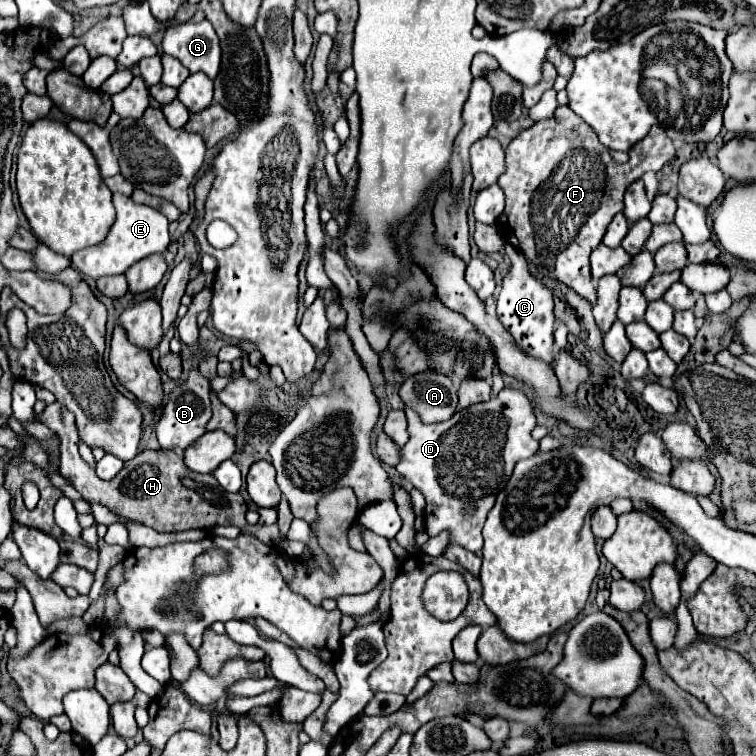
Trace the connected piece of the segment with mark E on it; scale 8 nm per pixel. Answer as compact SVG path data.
M114 194L112 200L116 206L116 222L112 224L108 236L100 244L82 248L72 256L74 268L92 280L98 280L102 276L124 274L134 262L150 254L164 252L170 244L170 232L168 232L170 222L162 212L156 212L156 208L144 204L136 204L130 196L124 194Z

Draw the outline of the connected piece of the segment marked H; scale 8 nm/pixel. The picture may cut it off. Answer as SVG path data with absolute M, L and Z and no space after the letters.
M54 402L44 408L40 422L54 430L60 438L60 474L72 482L72 486L88 502L98 502L114 512L118 518L128 522L144 524L156 532L182 532L190 528L214 528L214 526L238 526L242 534L252 534L268 546L278 546L282 534L276 524L272 526L248 526L246 522L246 502L240 494L230 494L212 474L196 474L186 468L178 450L142 450L130 462L124 462L124 468L112 480L100 480L92 466L88 466L78 454L78 430L74 424L72 412L68 412L60 402Z

